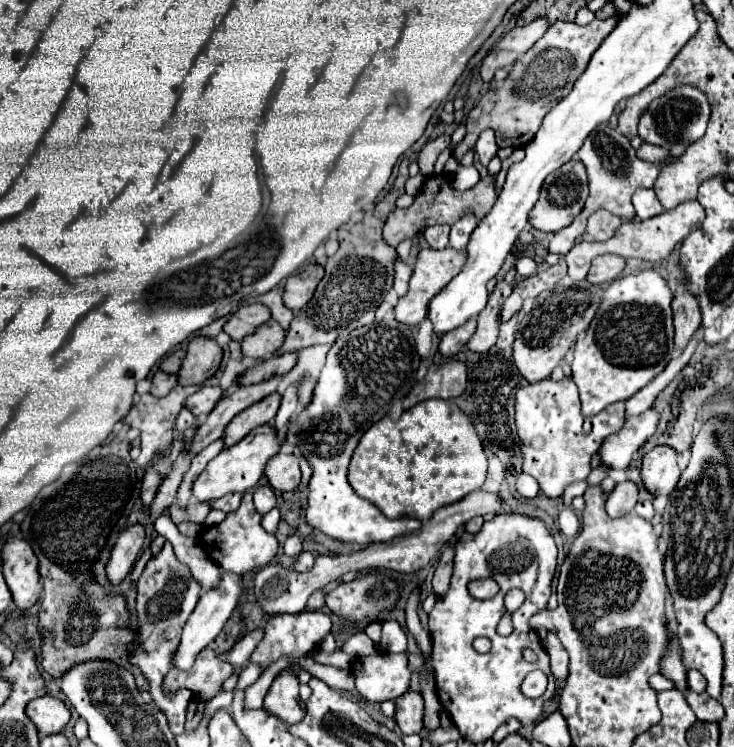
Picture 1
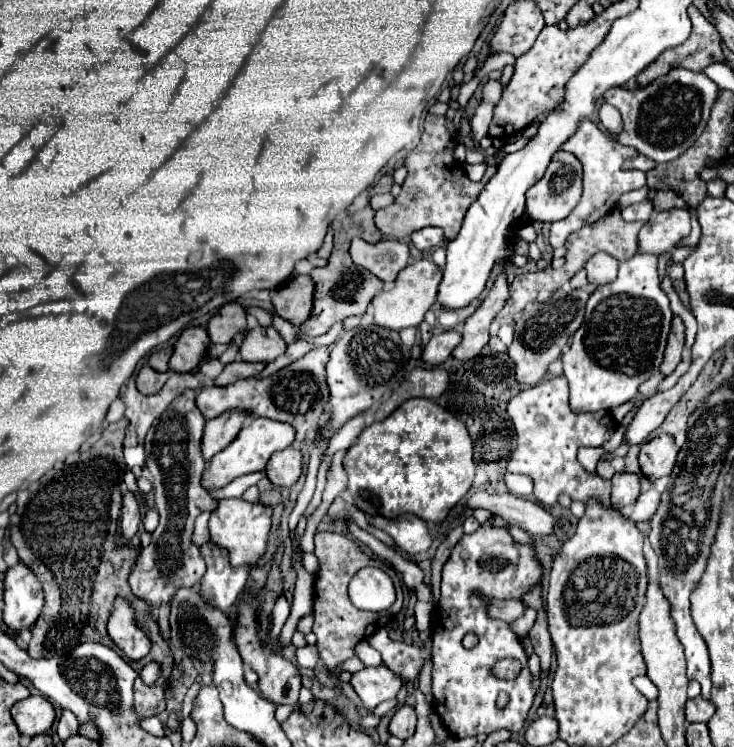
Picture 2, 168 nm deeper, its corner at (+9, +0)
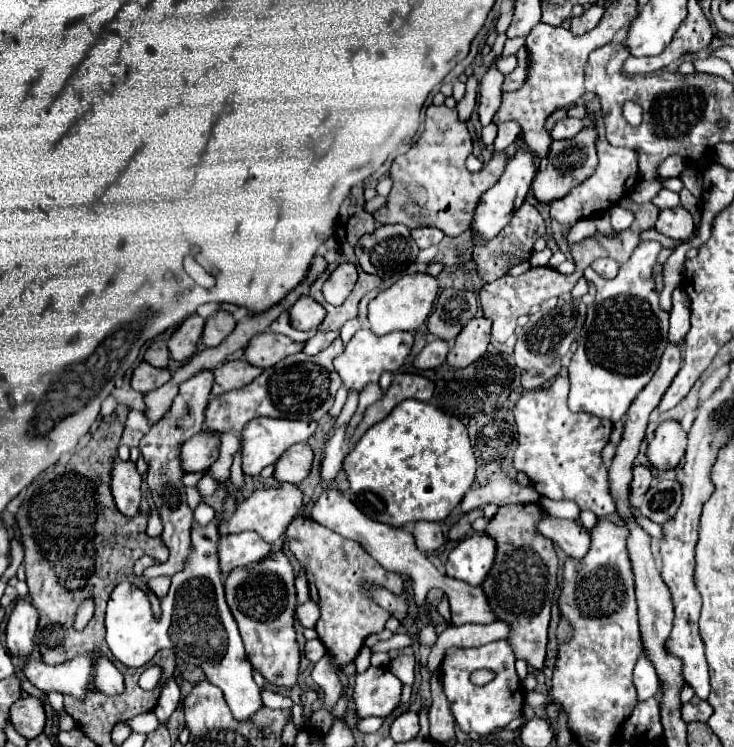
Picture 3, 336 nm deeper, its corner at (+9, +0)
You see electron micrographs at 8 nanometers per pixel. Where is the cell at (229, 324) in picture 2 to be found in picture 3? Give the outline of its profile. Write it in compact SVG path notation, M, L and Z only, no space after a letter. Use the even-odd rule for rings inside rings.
M219 310L207 318L201 340L205 346L219 346L233 332L233 328L235 328L235 318L229 312Z

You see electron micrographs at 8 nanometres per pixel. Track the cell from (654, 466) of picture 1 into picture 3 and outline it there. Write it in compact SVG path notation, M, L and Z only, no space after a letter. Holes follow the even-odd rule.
M667 420L655 430L655 438L649 442L647 456L657 470L675 468L687 448L687 432L677 420Z

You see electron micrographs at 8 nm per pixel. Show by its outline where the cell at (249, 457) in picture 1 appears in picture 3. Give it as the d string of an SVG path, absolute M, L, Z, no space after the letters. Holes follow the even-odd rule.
M255 418L249 426L243 428L243 472L257 476L265 466L275 464L277 458L293 444L307 442L317 430L317 422L295 422L295 420L277 420L277 418Z

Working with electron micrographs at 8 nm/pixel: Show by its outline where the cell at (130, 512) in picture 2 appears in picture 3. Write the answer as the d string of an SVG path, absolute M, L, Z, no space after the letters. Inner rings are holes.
M113 458L111 468L111 494L115 500L117 510L131 518L139 512L139 500L141 500L141 474L135 468L135 462Z

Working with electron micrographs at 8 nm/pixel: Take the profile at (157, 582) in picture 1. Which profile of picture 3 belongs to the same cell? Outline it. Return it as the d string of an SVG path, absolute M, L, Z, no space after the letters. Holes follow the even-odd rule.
M203 370L195 376L191 376L189 380L185 380L179 386L179 394L175 396L175 402L171 406L171 410L167 412L167 416L163 420L159 420L157 424L151 426L151 430L141 438L141 456L149 462L149 470L147 470L147 484L149 490L153 494L155 506L161 514L163 520L163 534L161 538L165 540L165 546L169 548L171 556L165 564L161 566L151 566L143 570L143 578L153 578L153 576L173 576L177 572L183 570L183 562L191 552L191 522L193 522L193 510L187 506L185 502L185 486L181 484L181 460L179 460L179 452L181 452L181 444L185 440L189 440L193 434L201 432L201 424L205 420L205 408L207 408L207 400L211 394L211 386L213 386L213 372L211 370Z

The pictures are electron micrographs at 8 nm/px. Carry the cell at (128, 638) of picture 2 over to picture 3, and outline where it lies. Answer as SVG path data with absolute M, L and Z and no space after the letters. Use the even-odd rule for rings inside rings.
M229 492L223 510L215 514L215 518L207 526L193 522L191 554L187 556L187 566L173 576L171 588L167 596L161 600L159 618L151 614L149 598L141 588L137 588L131 582L121 582L109 596L105 626L107 626L109 650L125 666L141 668L155 656L155 652L169 646L179 658L187 662L191 656L191 662L201 664L207 680L223 690L233 716L237 720L243 720L253 716L263 706L261 688L253 680L253 666L245 654L237 624L225 602L223 580L221 580L223 576L219 570L219 554L217 554L217 544L221 538L219 524L237 510L237 504L239 498Z

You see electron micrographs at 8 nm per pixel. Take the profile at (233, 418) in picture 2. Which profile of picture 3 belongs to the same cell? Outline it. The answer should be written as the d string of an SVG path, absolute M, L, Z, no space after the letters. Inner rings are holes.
M195 434L181 446L181 466L185 472L205 472L219 456L219 440L211 434Z

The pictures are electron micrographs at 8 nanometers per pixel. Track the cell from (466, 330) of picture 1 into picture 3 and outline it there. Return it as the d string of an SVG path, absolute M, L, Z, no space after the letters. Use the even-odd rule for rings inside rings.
M435 340L431 344L427 344L421 354L415 358L413 366L417 370L429 370L429 368L437 368L445 362L447 358L447 352L449 352L449 344L443 342L443 340Z

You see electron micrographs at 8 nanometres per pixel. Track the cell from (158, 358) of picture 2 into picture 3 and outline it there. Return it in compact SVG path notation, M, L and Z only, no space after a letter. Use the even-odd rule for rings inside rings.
M157 340L157 342L151 342L151 346L147 348L145 352L145 360L157 368L165 368L167 366L167 360L169 360L169 350L167 350L167 344L163 340Z

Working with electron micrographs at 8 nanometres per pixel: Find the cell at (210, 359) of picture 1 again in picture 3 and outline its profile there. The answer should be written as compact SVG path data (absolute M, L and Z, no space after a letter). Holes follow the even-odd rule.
M193 314L173 332L173 336L169 338L169 352L173 360L185 362L195 354L197 342L201 340L203 334L203 326L205 320L199 314Z

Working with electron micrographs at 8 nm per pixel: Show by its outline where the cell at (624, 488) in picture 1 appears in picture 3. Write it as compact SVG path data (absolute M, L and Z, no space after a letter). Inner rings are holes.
M637 464L633 468L633 482L631 482L631 502L635 506L639 506L639 502L643 500L643 494L649 490L653 482L653 472L651 468L643 466L643 464Z

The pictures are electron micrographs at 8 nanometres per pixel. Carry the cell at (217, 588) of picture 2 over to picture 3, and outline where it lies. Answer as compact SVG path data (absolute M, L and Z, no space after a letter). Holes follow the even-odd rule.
M251 530L239 534L227 534L219 540L221 572L229 574L237 566L257 564L269 552L271 552L271 544L263 542L263 538L259 538L259 534Z

